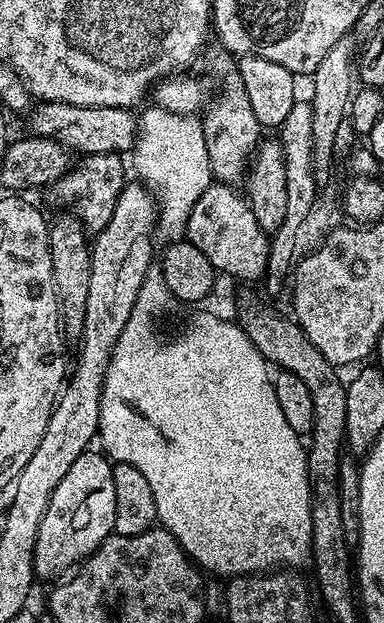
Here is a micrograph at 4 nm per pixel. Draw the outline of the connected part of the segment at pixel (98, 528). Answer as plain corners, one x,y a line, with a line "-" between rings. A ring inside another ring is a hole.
103,452
83,453
74,459
62,483
54,487
46,515
42,515
42,527
38,527
38,543
34,547
34,573
37,578
59,578
67,574
73,567
87,561
106,538
113,536
115,487
112,466
113,462

